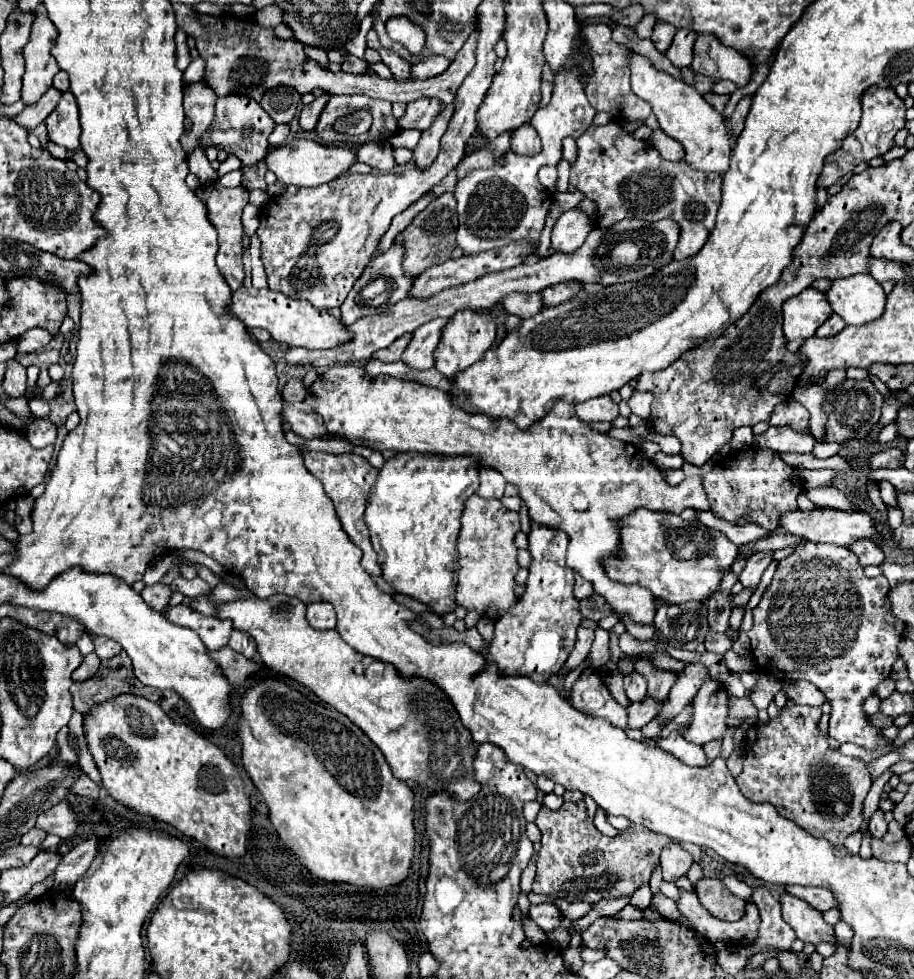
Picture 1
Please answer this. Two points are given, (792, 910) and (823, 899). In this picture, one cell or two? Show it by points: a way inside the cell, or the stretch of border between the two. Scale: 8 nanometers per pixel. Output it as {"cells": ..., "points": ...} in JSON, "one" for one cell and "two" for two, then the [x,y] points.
{"cells":"two","points":[[784,893],[804,900],[809,906],[823,913]]}

